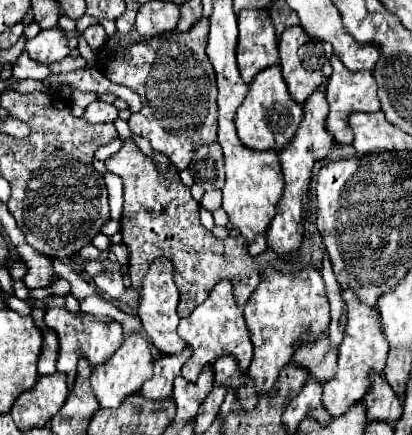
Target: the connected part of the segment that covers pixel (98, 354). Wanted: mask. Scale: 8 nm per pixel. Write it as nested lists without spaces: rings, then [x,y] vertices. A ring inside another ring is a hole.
[[[49,307],[47,313],[45,313],[45,325],[47,325],[49,329],[55,329],[57,335],[59,335],[57,371],[61,371],[61,373],[67,375],[69,387],[71,387],[73,381],[75,381],[79,355],[85,355],[85,357],[89,359],[89,363],[95,367],[95,365],[105,363],[105,361],[113,355],[113,351],[117,351],[117,347],[119,347],[121,341],[123,341],[123,327],[121,327],[121,323],[117,323],[117,321],[113,321],[113,319],[107,319],[107,317],[101,317],[101,319],[97,319],[95,323],[83,323],[83,317],[85,317],[83,311],[71,313],[71,311],[67,311],[65,307]]]

